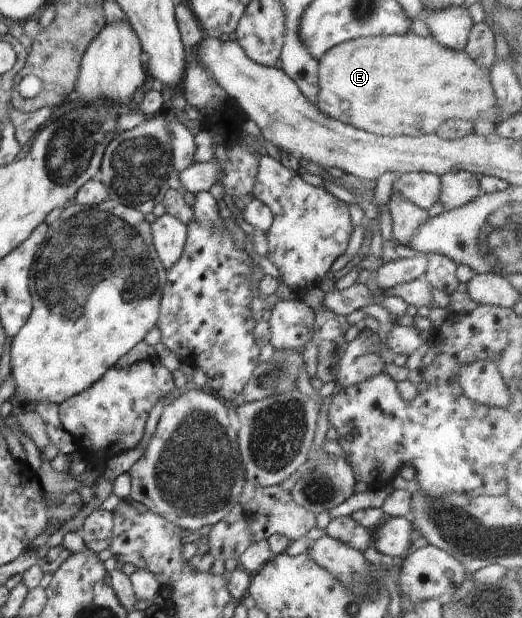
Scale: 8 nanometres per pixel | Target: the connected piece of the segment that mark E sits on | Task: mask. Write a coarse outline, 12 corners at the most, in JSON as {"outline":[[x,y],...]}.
{"outline":[[432,36],[320,58],[319,110],[383,137],[494,122],[489,71]]}

